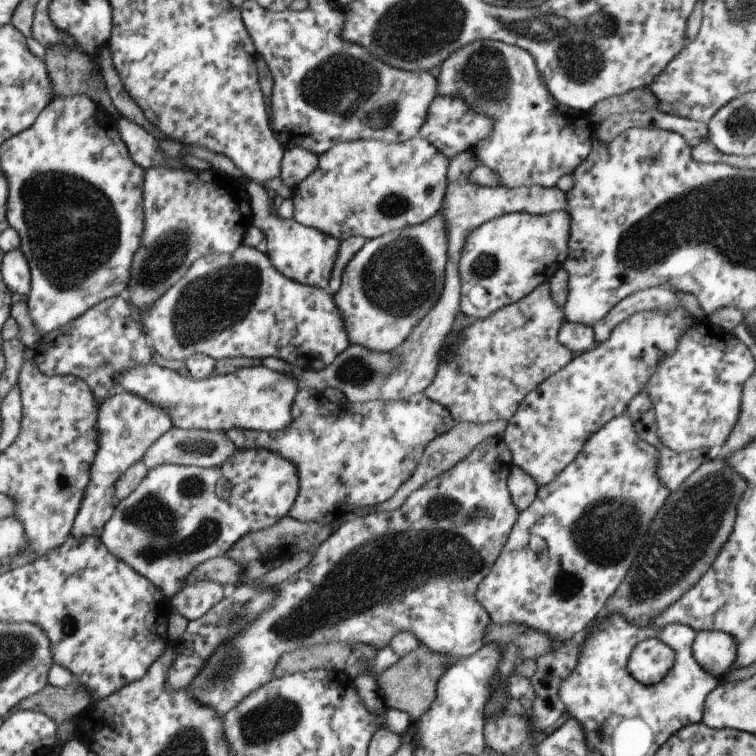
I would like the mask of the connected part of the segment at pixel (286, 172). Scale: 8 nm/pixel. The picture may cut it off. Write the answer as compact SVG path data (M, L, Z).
M299 147L285 149L279 177L282 179L284 185L294 190L312 172L315 172L318 162L319 156L308 150L303 150Z

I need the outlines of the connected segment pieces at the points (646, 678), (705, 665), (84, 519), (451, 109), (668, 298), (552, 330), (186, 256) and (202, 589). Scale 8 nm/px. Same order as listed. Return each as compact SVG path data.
M646 638L631 652L627 670L644 685L660 683L671 670L675 655L659 639Z
M701 631L695 637L693 658L708 674L721 679L737 662L737 643L721 631Z
M132 392L116 394L100 404L99 450L91 468L91 480L87 484L82 510L76 515L71 535L80 539L100 537L104 523L113 515L118 499L112 498L114 484L143 454L173 426L170 417L156 405L141 399Z
M437 95L428 108L428 113L418 134L423 140L428 140L430 144L433 144L446 158L452 159L462 152L471 151L474 144L480 143L480 140L484 140L486 136L492 134L492 118L488 120L488 116L482 116L482 114L466 108L466 104L464 104L464 100L460 100L460 96L450 98Z
M656 286L634 292L627 298L614 305L603 319L592 326L596 342L604 342L612 329L634 313L642 311L656 311L666 313L675 309L680 302L680 294L665 286Z
M545 281L528 296L499 308L459 333L451 350L440 359L436 376L424 394L447 408L456 423L508 422L529 392L573 359L572 352L557 337L564 320L564 309L552 299L550 282Z
M151 167L145 170L143 181L144 231L140 246L132 260L130 282L126 290L134 311L150 309L197 260L212 254L232 254L243 245L244 236L253 225L251 201L246 185L213 168L207 170Z
M197 581L182 587L172 597L171 611L182 616L186 621L201 618L210 608L220 603L228 588L211 581Z

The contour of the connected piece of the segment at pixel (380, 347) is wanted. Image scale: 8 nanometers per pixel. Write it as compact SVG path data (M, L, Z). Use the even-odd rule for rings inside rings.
M440 212L423 224L388 232L367 241L354 258L346 264L340 290L333 296L343 318L350 345L360 345L377 353L390 353L399 347L413 328L432 310L444 289L446 262L448 262L448 224Z

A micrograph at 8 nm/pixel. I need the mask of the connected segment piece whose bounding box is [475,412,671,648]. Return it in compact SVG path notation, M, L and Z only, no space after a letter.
M626 412L622 416L607 422L598 432L589 436L576 459L571 464L568 464L568 467L565 467L549 484L538 486L534 502L530 504L529 508L519 512L518 521L514 524L506 545L502 548L501 554L492 566L490 573L482 580L475 593L475 598L488 612L491 623L500 625L518 623L532 628L550 636L550 639L555 642L554 648L556 648L558 644L579 637L604 612L607 602L628 575L634 558L638 556L642 546L645 546L648 526L650 526L652 518L656 516L656 512L659 512L664 507L666 500L671 494L671 491L657 476L657 467L661 458L659 450L649 442L642 440L633 426L634 421Z

